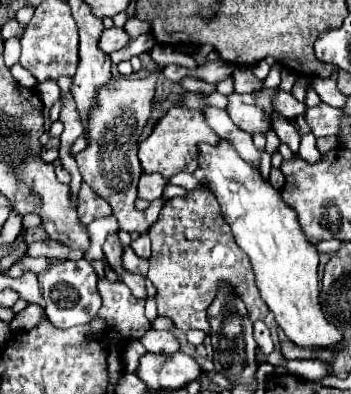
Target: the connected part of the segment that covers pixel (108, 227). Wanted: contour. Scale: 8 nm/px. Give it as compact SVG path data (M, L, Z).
M113 215L94 220L92 224L88 224L88 234L91 241L88 252L86 252L88 262L101 261L106 264L106 260L102 258L102 246L108 235L117 233L119 228L120 226Z

